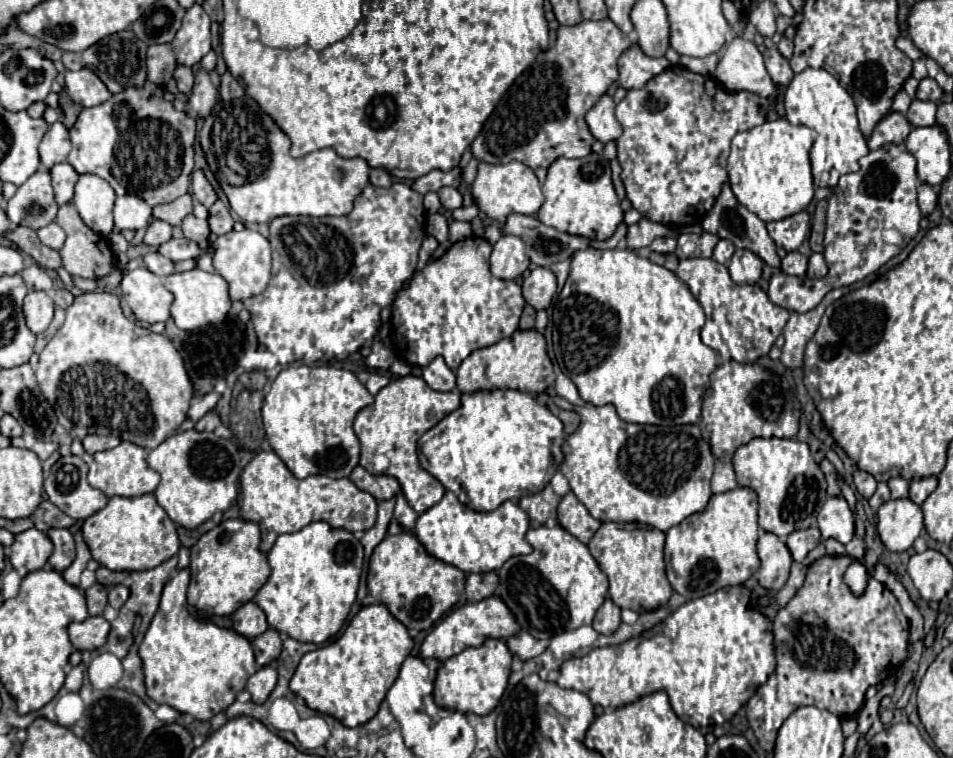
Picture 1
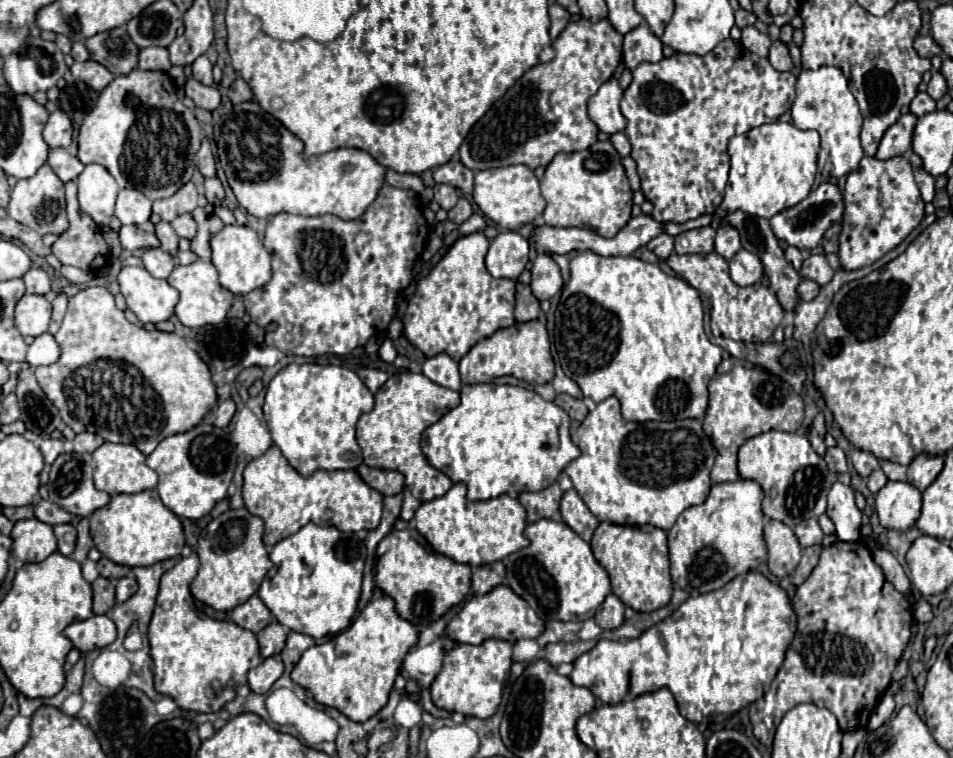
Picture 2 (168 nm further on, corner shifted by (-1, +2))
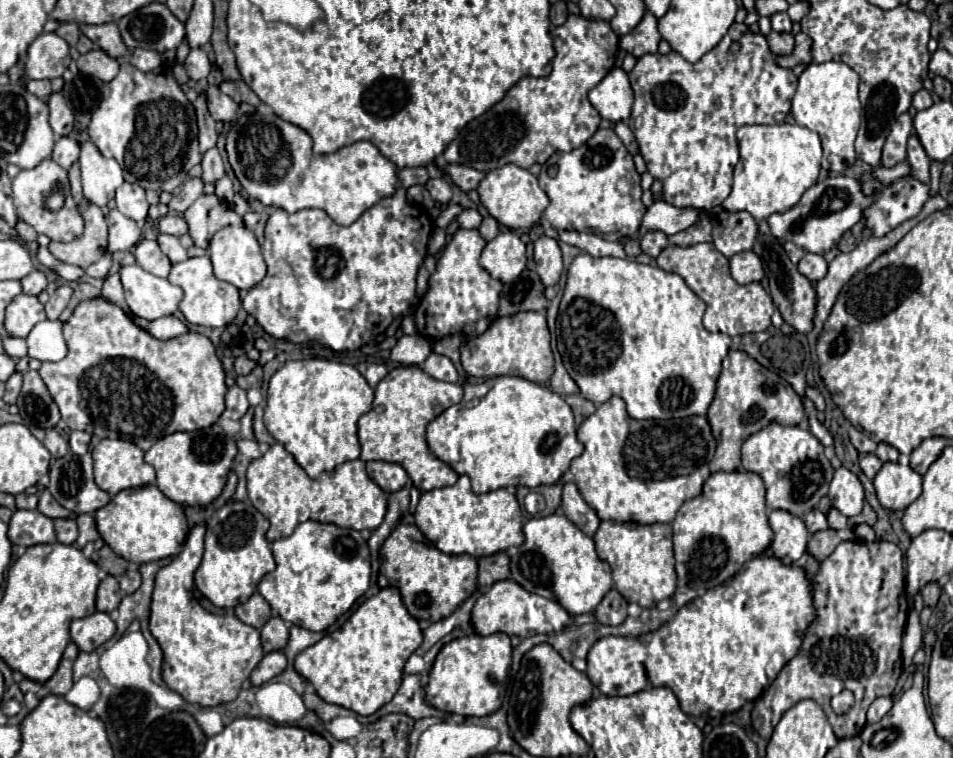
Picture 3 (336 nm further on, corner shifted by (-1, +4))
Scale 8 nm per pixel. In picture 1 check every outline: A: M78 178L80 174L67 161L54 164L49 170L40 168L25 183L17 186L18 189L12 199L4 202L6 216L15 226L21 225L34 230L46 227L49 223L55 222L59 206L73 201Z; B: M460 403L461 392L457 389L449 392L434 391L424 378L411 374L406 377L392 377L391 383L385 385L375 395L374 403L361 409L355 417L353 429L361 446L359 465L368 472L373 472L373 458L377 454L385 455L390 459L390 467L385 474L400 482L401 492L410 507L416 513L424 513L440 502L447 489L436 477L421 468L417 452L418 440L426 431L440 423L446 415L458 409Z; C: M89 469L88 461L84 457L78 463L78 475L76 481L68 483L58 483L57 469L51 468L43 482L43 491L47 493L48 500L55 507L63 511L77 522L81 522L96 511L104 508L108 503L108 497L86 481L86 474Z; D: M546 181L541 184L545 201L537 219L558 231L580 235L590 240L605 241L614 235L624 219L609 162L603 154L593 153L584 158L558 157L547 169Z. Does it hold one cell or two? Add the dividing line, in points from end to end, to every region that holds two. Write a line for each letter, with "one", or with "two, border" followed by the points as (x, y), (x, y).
A: two, border (49, 170), (54, 198), (59, 205)
B: one
C: one
D: one

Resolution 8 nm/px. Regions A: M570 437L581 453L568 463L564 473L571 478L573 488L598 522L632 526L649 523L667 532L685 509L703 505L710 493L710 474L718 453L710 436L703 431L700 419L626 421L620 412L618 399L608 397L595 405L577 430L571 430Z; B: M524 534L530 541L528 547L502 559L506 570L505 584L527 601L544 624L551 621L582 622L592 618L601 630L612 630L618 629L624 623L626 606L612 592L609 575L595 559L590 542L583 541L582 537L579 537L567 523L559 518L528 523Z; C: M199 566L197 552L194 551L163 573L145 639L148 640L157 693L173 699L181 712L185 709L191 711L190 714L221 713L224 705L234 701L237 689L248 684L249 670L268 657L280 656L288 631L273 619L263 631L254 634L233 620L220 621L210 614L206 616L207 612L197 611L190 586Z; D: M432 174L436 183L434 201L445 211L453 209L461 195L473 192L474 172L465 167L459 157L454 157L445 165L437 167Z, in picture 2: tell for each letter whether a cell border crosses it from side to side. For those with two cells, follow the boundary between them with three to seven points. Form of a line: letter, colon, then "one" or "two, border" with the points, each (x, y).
A: one
B: two, border (612, 592), (602, 601), (591, 617)
C: two, border (256, 634), (259, 654), (264, 658)
D: two, border (436, 185), (442, 183), (450, 184), (461, 194)

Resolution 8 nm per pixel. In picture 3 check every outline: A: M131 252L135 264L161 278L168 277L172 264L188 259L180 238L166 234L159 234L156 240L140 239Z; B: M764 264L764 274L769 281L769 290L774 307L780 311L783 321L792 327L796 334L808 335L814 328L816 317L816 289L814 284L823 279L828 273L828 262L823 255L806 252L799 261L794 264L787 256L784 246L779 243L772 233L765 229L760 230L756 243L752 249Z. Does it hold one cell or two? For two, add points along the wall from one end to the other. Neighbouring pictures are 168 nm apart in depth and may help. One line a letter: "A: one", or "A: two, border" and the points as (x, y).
A: two, border (156, 239), (158, 247), (172, 263)
B: two, border (798, 264), (797, 269), (813, 284)

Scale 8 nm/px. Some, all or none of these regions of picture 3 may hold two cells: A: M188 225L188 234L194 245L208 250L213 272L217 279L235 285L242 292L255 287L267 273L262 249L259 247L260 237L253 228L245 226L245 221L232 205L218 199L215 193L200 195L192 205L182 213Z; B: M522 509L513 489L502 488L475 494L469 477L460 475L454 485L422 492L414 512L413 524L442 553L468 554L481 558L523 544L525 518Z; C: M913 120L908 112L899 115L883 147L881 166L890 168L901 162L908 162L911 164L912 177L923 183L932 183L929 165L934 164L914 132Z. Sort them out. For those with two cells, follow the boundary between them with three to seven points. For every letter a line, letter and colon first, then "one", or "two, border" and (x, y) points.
A: two, border (244, 226), (223, 226), (208, 242), (208, 249)
B: one
C: two, border (913, 132), (906, 140), (906, 161)

